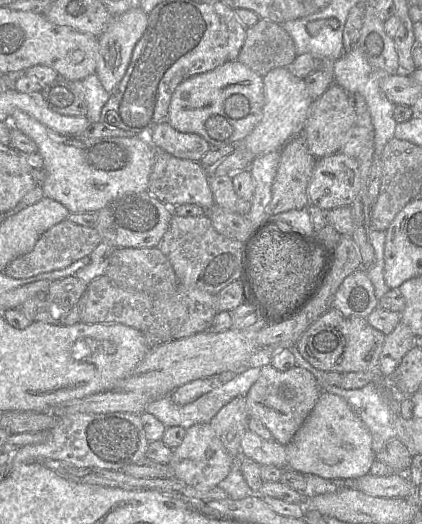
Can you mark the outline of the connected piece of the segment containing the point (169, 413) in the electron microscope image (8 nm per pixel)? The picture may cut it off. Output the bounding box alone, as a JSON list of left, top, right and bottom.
[144,367,261,429]

